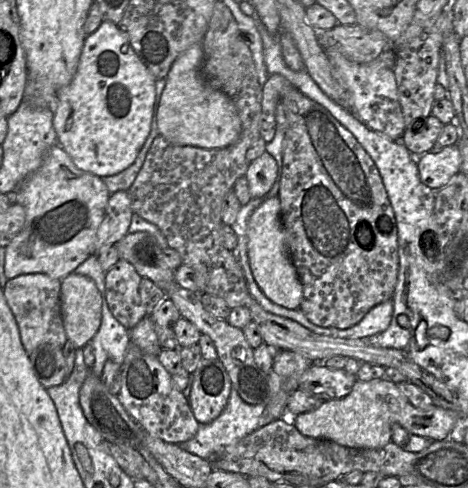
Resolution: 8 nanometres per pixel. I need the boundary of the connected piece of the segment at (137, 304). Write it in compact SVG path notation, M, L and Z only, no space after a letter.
M119 259L105 274L105 292L109 310L128 331L147 315L139 295L141 279L133 265L122 259Z

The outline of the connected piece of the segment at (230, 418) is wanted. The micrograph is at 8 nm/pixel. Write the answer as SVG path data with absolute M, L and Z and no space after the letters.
M232 388L223 412L212 422L199 425L196 435L180 447L202 459L216 450L232 445L263 426L266 405L249 405Z

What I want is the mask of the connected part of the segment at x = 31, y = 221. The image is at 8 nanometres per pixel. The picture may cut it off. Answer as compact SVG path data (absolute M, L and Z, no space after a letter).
M54 145L48 150L39 169L16 191L17 203L24 207L26 219L21 231L5 247L5 277L10 280L22 274L43 273L61 281L95 253L97 230L104 218L111 193L103 178L78 169L60 145Z

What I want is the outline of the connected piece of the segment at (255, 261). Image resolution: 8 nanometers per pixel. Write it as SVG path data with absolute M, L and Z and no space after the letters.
M279 196L265 200L250 216L247 226L248 257L255 282L273 303L291 310L299 309L303 286L285 244Z

